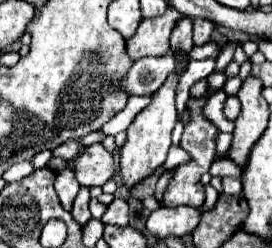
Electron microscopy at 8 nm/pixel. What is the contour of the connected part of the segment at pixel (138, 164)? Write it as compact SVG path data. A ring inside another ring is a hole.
M171 52L171 54L175 56L175 60L179 60L179 68L175 68L175 72L171 72L171 76L167 76L163 86L151 94L149 106L143 108L135 116L131 126L125 130L127 142L121 148L121 176L123 176L123 184L127 188L133 188L137 182L141 182L145 176L149 176L157 166L161 166L165 162L167 150L171 146L171 130L177 124L175 90L177 90L179 78L183 76L183 72L187 70L187 64L189 64L189 56L183 56L183 52Z

